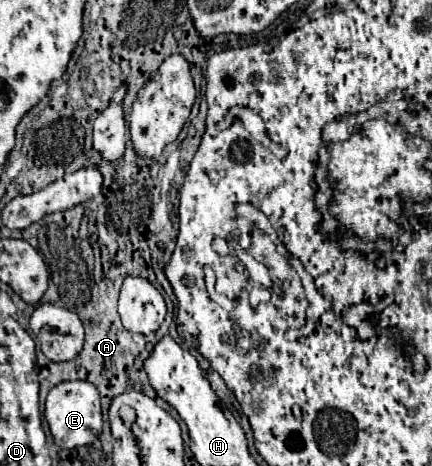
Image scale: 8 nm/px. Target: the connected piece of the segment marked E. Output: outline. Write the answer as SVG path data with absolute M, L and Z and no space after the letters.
M76 380L76 382L60 382L54 386L46 398L46 410L44 416L50 424L50 432L54 436L54 442L60 448L78 448L78 446L90 446L102 432L102 404L100 404L100 392L92 382Z

